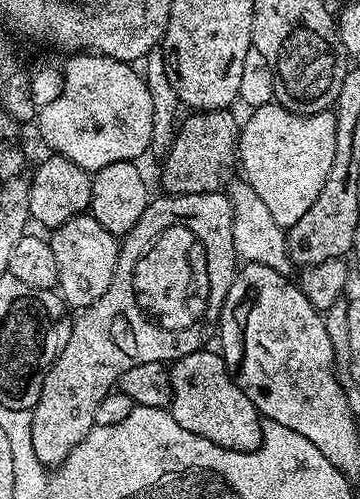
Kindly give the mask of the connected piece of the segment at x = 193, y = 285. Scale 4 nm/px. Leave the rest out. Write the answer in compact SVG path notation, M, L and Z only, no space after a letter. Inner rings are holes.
M218 192L216 194L196 194L195 196L171 194L160 197L154 197L150 201L148 208L143 212L143 216L139 216L135 228L131 228L129 233L124 235L123 241L120 243L121 251L117 257L115 272L111 276L111 284L107 284L107 292L103 292L103 296L99 296L99 300L95 300L95 304L85 307L84 310L80 311L72 319L71 336L67 336L67 344L63 344L63 352L59 352L59 356L51 364L51 368L43 380L43 392L39 392L39 400L31 411L30 426L31 444L33 445L35 456L47 468L60 466L64 462L65 457L73 451L74 446L81 443L90 430L94 429L93 413L95 408L99 408L99 404L103 401L103 396L110 394L114 387L120 383L123 372L128 372L130 368L135 368L135 364L155 364L156 362L172 364L191 352L204 350L210 345L209 337L212 336L213 330L215 334L215 331L218 329L225 297L239 269L239 259L235 252L233 237L231 236L233 205L229 203L228 193ZM153 318L165 318L165 326L160 326Z

